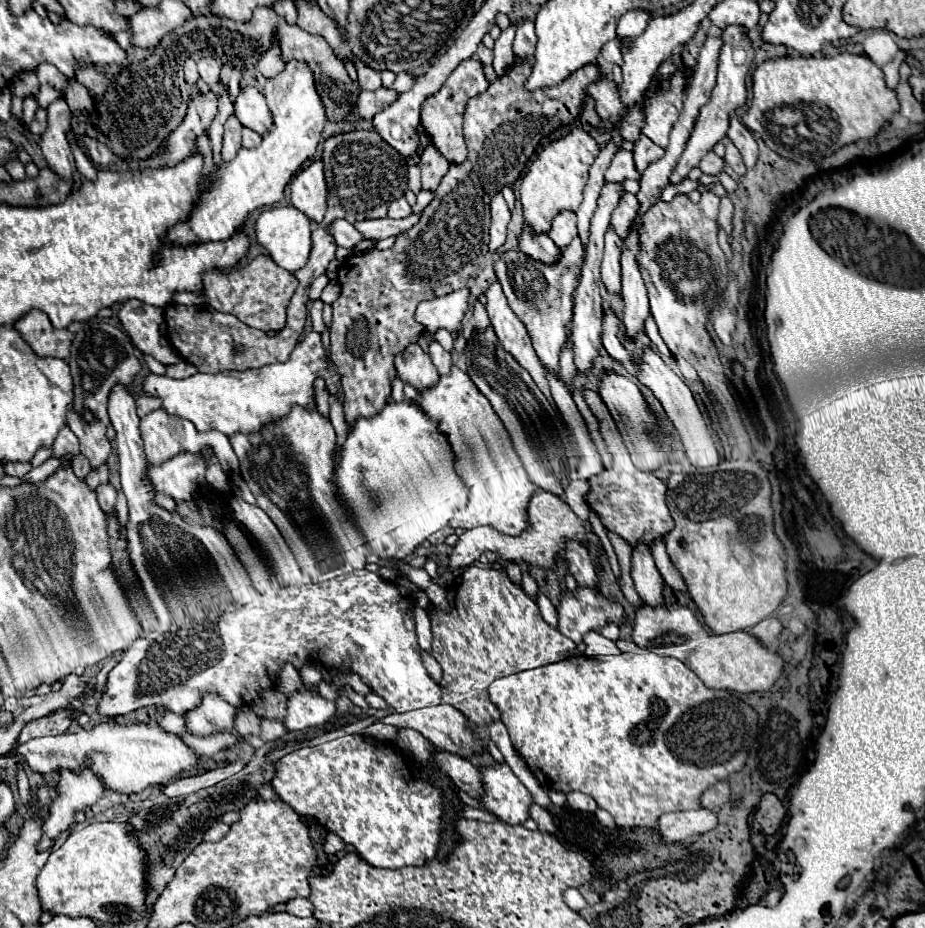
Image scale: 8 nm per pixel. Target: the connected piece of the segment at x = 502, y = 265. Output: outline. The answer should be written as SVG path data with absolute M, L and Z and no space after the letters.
M575 236L569 246L561 248L561 258L555 264L537 262L517 250L499 254L495 262L495 274L501 288L505 290L505 298L517 318L521 318L525 324L531 344L549 372L559 372L559 352L569 334L567 324L573 316L573 290L577 288L577 276L581 274L583 258L583 244L579 236Z

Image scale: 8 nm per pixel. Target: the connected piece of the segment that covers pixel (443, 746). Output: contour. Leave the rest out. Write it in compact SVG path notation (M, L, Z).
M437 704L437 706L431 706L431 708L421 708L421 710L411 710L411 712L405 712L405 714L399 714L399 712L393 712L385 718L379 720L381 724L391 724L395 728L411 728L411 730L417 730L419 734L423 734L435 748L439 750L447 750L451 754L459 754L459 756L469 756L471 752L477 752L481 750L483 746L483 740L481 736L475 732L475 728L465 720L465 716L449 706L449 704Z

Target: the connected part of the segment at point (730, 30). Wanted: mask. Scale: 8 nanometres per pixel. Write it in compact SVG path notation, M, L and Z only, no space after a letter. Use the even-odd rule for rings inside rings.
M727 26L723 32L723 48L721 48L721 56L719 56L719 70L717 70L717 84L711 92L711 98L709 102L699 110L699 116L695 120L695 128L685 144L685 150L683 154L679 156L679 162L677 166L673 168L673 174L669 178L669 184L679 184L687 178L689 170L693 170L699 160L709 152L713 150L713 146L725 136L727 128L729 128L729 116L731 112L735 112L737 106L743 106L745 100L747 100L747 86L745 86L745 78L747 78L747 72L749 72L749 66L753 64L753 48L751 48L751 42L747 38L747 32L743 26Z

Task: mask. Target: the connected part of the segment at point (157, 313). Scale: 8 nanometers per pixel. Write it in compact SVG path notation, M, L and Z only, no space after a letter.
M127 300L121 304L119 320L123 324L123 330L131 336L133 344L145 352L151 354L161 364L177 364L181 362L181 356L173 348L161 348L161 332L159 324L163 322L163 310L145 306L141 300Z

